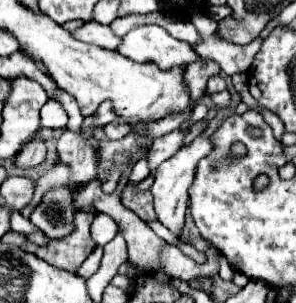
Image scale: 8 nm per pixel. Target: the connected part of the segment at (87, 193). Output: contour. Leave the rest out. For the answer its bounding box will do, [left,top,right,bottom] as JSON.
[75,172,217,280]

